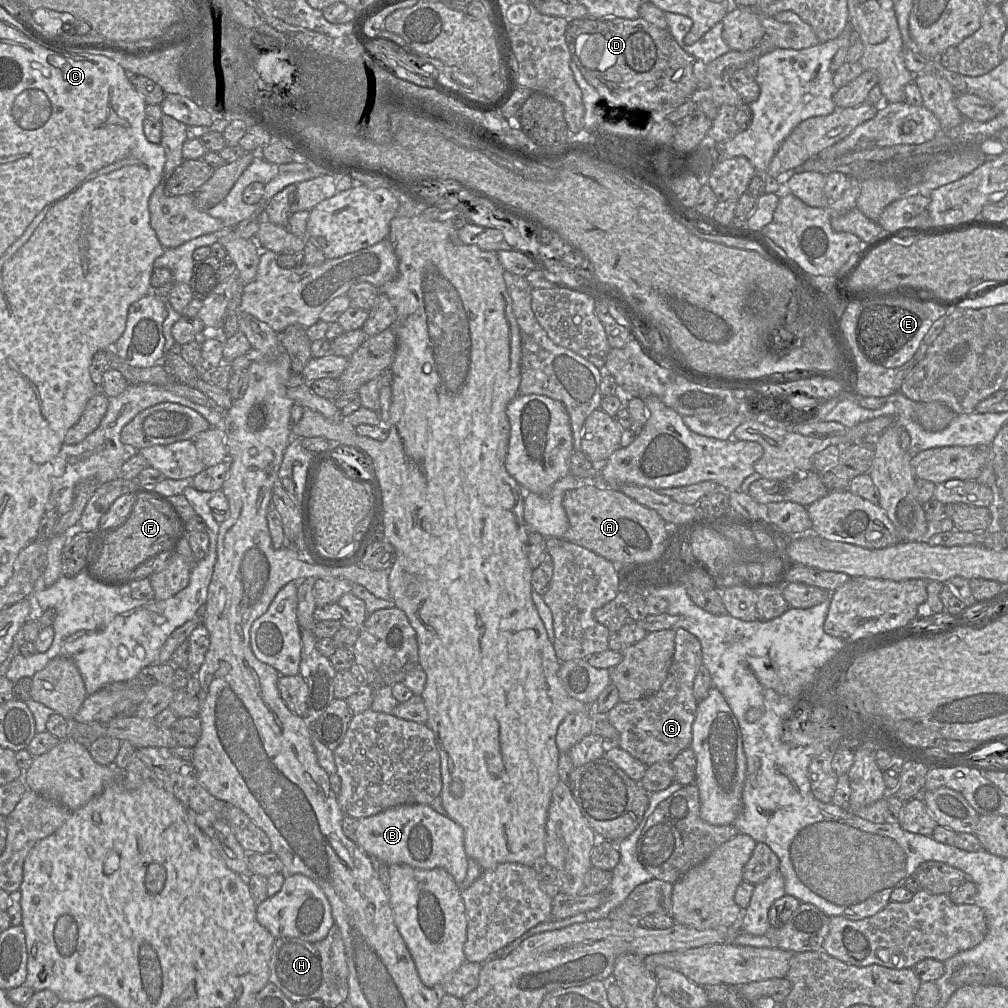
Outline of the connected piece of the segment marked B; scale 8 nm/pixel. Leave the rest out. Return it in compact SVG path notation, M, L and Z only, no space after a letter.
M408 804L358 819L356 844L370 858L388 866L405 864L418 869L445 869L460 885L467 875L468 857L462 827L427 804Z

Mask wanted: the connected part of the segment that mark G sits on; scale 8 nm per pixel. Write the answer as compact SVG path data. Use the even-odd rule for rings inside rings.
M683 628L676 629L675 650L667 677L660 689L647 697L620 701L606 713L619 732L618 746L647 766L657 762L672 762L692 742L692 726L697 712L693 694L694 680L702 663L699 640Z

